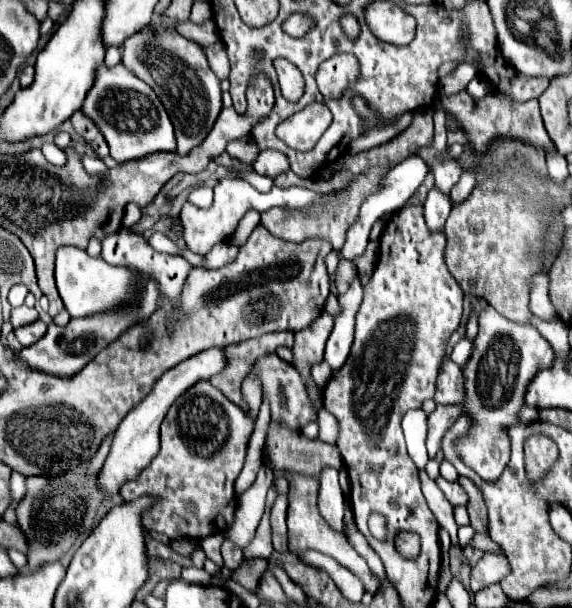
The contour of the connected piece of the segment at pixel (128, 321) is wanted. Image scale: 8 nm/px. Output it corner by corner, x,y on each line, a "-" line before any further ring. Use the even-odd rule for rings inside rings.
144,278
144,288
136,294
136,298
130,302
130,308
122,308
122,312
104,312
102,316
86,316
82,320
70,320
68,326
60,328
56,324
48,326
48,332
44,338
40,338
30,348
22,348
18,352
18,358
28,364
30,368
54,374
54,376
74,376
80,372
106,344
114,342
122,332
126,332
132,324
140,324
142,320
150,318
150,314
158,308
162,300
162,290
158,288
158,282
152,278

